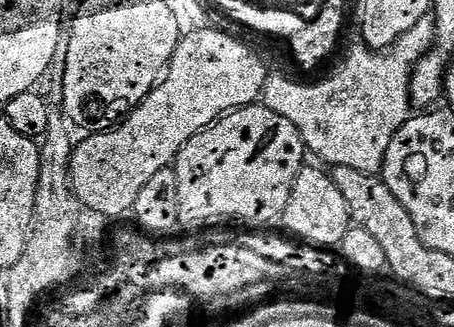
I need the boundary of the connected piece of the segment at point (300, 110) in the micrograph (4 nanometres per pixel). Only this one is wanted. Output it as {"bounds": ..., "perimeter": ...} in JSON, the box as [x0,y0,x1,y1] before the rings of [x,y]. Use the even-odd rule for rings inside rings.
{"bounds":[261,19,437,175],"perimeter":[[[422,19],[402,37],[398,37],[388,50],[379,52],[360,48],[352,51],[347,56],[346,63],[331,78],[326,78],[323,82],[314,82],[309,86],[306,82],[293,82],[282,74],[271,73],[262,88],[261,105],[284,116],[284,120],[288,120],[300,132],[302,143],[305,144],[307,151],[330,162],[331,167],[356,168],[356,172],[381,175],[388,144],[392,144],[396,132],[400,132],[403,124],[412,117],[410,86],[415,64],[424,55],[429,54],[436,43],[437,30],[433,19]]]}

